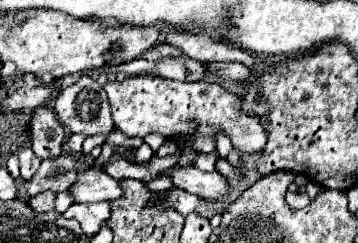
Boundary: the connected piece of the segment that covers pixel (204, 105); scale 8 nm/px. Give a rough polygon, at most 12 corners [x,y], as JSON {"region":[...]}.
{"region":[[160,76],[106,82],[128,136],[216,134],[242,154],[266,132],[242,98]]}

